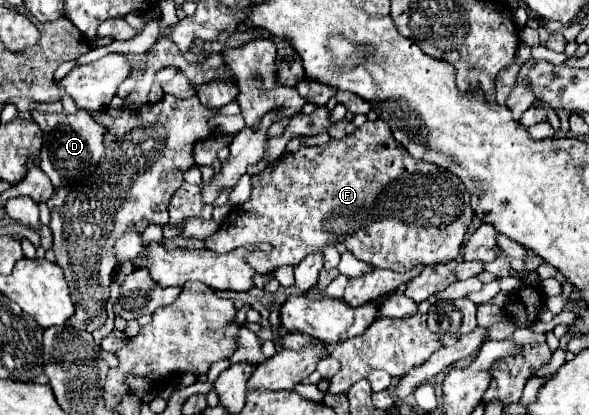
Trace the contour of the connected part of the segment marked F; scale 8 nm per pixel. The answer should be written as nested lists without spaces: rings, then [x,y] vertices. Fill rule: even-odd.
[[[378,118],[374,122],[368,120],[366,124],[362,124],[360,128],[356,128],[352,134],[348,134],[344,140],[328,140],[328,144],[324,144],[324,148],[318,148],[318,146],[312,146],[312,148],[300,146],[298,152],[284,154],[284,160],[276,168],[272,168],[272,170],[266,168],[264,172],[252,176],[252,196],[250,196],[250,200],[244,202],[242,206],[234,206],[232,208],[232,212],[228,214],[228,218],[222,222],[220,230],[206,240],[206,248],[214,250],[214,252],[230,252],[230,250],[234,250],[238,246],[268,242],[268,244],[274,246],[268,258],[248,256],[250,266],[258,274],[268,274],[274,268],[284,266],[284,264],[296,266],[304,256],[308,256],[308,254],[312,254],[316,250],[322,250],[324,246],[342,242],[362,262],[368,262],[368,264],[372,264],[376,268],[388,268],[388,270],[394,270],[394,272],[406,272],[406,270],[410,270],[416,264],[446,264],[446,262],[454,260],[460,254],[460,248],[462,248],[464,236],[468,232],[468,226],[472,224],[472,218],[474,218],[474,212],[472,212],[472,206],[470,206],[470,196],[468,196],[468,190],[464,188],[462,180],[456,174],[452,174],[452,172],[444,172],[436,164],[430,164],[430,162],[424,162],[424,160],[414,160],[408,154],[408,150],[394,140],[392,130],[388,128],[388,124],[384,124],[384,120]]]

